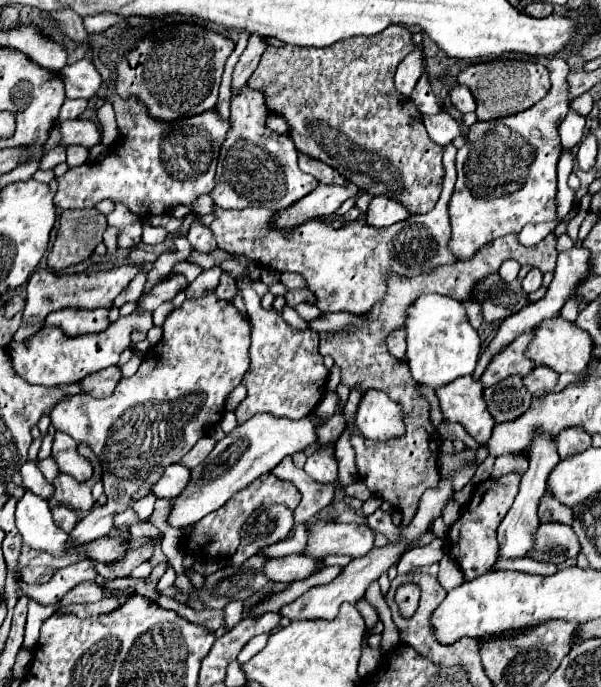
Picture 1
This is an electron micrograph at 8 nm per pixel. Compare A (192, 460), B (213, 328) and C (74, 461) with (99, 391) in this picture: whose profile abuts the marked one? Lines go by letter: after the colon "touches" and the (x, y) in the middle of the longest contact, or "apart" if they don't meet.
A: apart
B: touches (107, 395)
C: apart

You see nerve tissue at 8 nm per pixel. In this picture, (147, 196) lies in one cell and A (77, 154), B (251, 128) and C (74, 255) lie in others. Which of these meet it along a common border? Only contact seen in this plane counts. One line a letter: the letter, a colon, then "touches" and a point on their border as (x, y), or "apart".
A: touches (77, 165)
B: touches (218, 156)
C: touches (79, 208)

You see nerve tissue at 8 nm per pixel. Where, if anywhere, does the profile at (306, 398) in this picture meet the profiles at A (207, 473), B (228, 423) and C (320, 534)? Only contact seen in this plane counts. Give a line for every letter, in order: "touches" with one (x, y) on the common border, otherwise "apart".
A: touches (286, 416)
B: touches (236, 418)
C: apart

